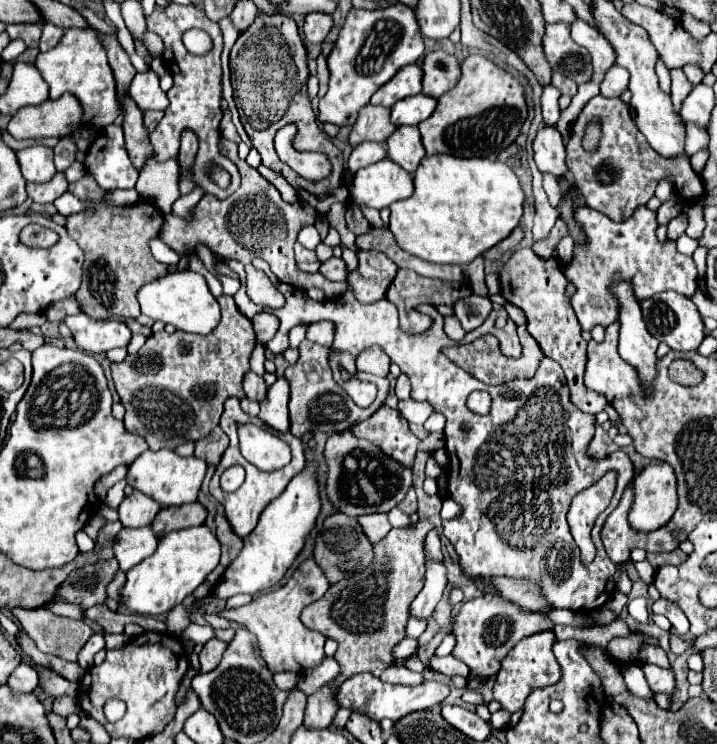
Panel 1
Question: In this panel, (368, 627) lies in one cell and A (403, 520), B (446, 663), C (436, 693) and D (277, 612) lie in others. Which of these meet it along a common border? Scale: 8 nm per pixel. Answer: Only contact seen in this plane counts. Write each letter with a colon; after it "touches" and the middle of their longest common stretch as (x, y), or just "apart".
A: touches (404, 527)
B: apart
C: touches (343, 682)
D: touches (307, 606)

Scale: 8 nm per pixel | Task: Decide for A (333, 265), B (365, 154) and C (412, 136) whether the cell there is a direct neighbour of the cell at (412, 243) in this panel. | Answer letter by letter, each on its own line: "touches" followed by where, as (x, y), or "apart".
A: apart
B: apart
C: touches (418, 164)

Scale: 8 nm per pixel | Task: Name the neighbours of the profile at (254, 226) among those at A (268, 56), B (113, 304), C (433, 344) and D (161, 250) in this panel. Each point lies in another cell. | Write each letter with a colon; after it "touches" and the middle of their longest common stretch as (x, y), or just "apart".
A: touches (310, 207)
B: touches (161, 226)
C: touches (276, 275)
D: touches (168, 246)

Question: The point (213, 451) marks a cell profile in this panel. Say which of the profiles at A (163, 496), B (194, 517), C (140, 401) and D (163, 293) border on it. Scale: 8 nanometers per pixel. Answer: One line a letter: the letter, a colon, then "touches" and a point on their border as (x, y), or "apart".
A: touches (201, 458)
B: apart
C: touches (207, 434)
D: apart

